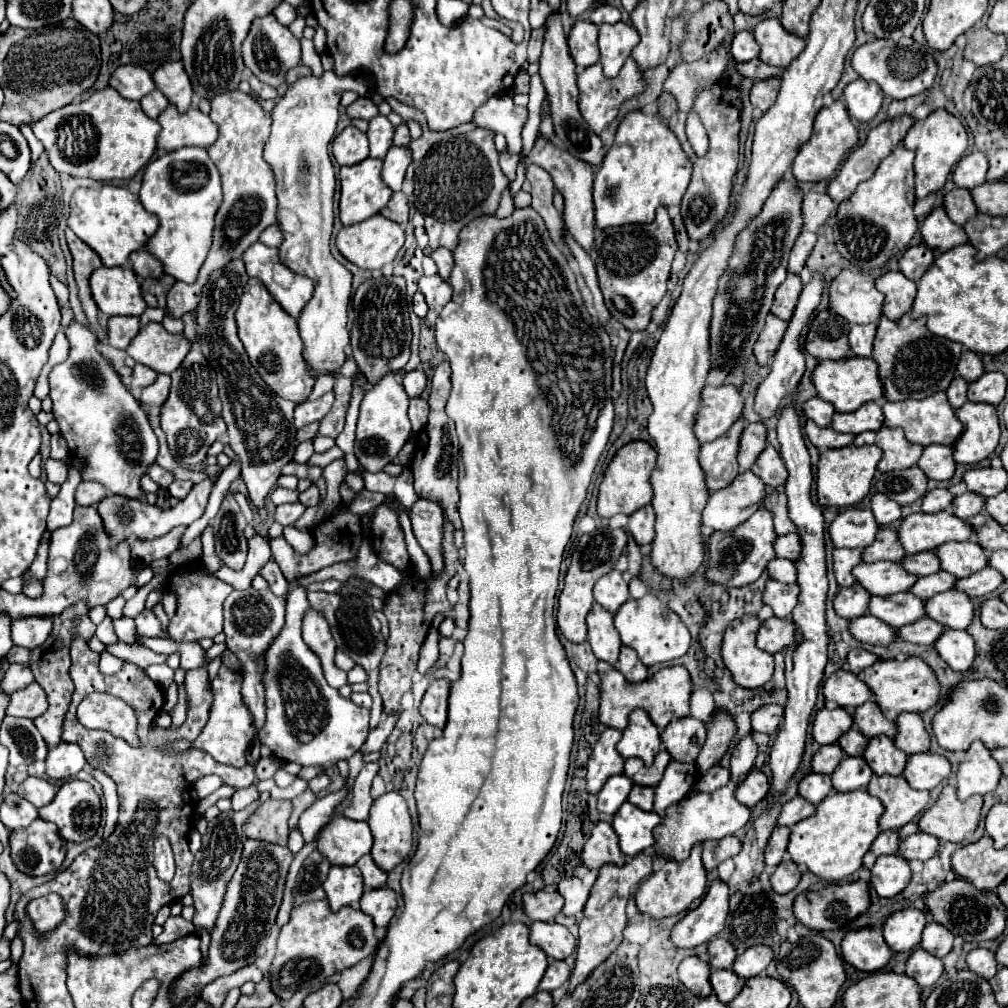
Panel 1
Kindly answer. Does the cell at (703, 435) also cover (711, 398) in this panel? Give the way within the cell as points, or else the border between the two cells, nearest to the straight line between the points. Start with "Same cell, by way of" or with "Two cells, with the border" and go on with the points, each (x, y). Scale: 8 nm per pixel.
Same cell, by way of (708, 421)

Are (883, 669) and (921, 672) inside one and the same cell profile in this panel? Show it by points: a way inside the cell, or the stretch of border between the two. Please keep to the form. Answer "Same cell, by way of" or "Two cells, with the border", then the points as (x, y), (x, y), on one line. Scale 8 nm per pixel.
Same cell, by way of (902, 672)

